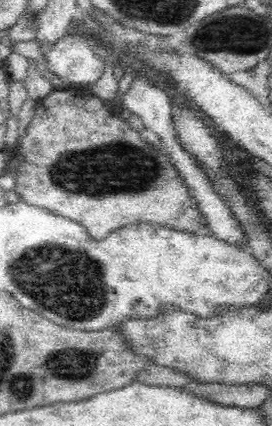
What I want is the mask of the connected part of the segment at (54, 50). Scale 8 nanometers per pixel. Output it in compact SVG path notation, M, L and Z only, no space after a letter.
M67 34L57 43L41 45L45 60L55 67L55 76L67 75L77 86L95 84L103 75L106 61L90 48L85 36Z

